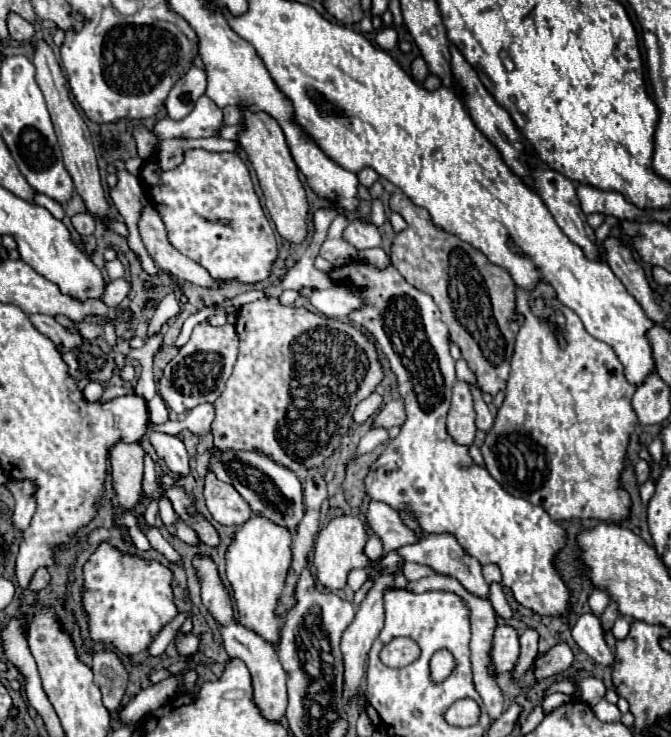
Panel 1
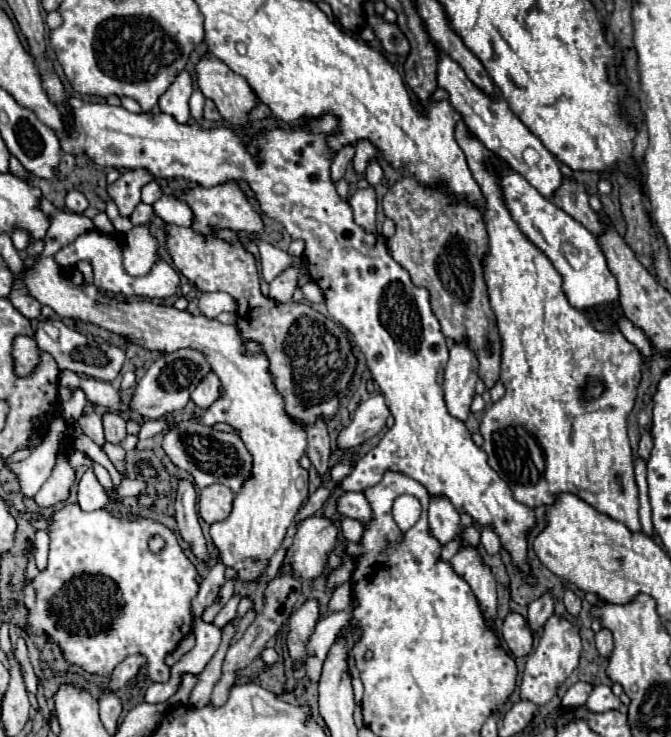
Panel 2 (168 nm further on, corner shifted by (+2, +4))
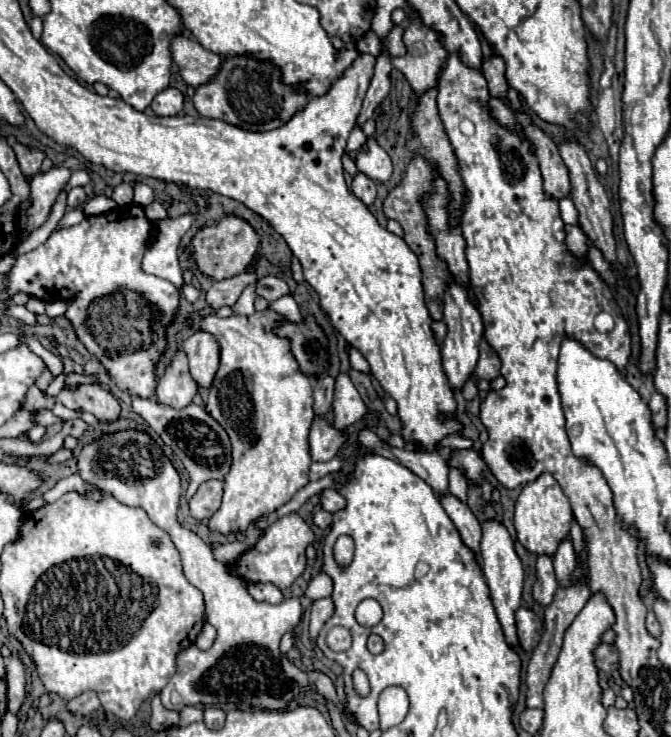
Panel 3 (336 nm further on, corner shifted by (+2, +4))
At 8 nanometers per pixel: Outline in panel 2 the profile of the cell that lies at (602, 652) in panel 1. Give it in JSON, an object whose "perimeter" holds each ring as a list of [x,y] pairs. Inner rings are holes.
{"perimeter":[[[565,590],[565,596],[563,596],[563,602],[565,602],[565,608],[571,616],[579,616],[581,612],[581,598],[573,592],[573,590]]]}

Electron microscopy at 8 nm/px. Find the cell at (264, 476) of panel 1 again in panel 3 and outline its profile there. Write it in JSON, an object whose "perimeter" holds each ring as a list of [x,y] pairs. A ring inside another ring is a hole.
{"perimeter":[[[133,398],[133,410],[163,438],[163,442],[173,450],[173,454],[183,462],[187,468],[191,482],[185,492],[185,498],[189,500],[201,482],[217,478],[223,480],[223,476],[231,468],[231,442],[227,432],[221,428],[221,424],[207,414],[203,406],[189,404],[181,410],[175,410],[171,406],[165,406],[157,402],[155,398]]]}

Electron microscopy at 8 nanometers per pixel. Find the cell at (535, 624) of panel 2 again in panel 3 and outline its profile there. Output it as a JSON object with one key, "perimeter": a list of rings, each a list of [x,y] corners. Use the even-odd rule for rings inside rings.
{"perimeter":[[[541,554],[537,556],[537,582],[533,584],[533,598],[539,604],[549,606],[555,590],[557,590],[557,578],[553,572],[553,558]]]}

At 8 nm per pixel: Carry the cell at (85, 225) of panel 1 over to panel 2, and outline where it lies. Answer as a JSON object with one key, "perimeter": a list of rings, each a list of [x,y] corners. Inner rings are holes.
{"perimeter":[[[73,190],[73,192],[69,192],[67,194],[67,198],[65,198],[65,204],[67,204],[67,208],[71,210],[71,212],[75,212],[75,214],[83,214],[85,210],[87,210],[87,200],[85,200],[85,196],[79,192],[79,190]]]}

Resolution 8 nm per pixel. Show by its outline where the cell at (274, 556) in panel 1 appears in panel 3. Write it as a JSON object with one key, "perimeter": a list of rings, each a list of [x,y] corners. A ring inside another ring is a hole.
{"perimeter":[[[271,308],[263,312],[255,312],[251,316],[229,316],[219,318],[217,314],[209,314],[205,318],[199,318],[193,314],[187,324],[195,324],[201,330],[207,330],[217,336],[221,344],[221,366],[215,374],[213,386],[209,390],[207,400],[207,412],[227,430],[231,446],[233,446],[233,462],[229,468],[229,474],[223,478],[225,494],[223,504],[215,512],[215,516],[209,520],[209,528],[217,530],[221,534],[233,532],[245,532],[245,528],[259,516],[273,512],[275,508],[289,502],[297,490],[309,484],[309,428],[313,422],[313,384],[307,374],[301,374],[301,368],[297,366],[297,360],[293,358],[289,350],[289,338],[281,338],[273,334],[277,326],[283,326],[287,320],[285,316],[273,312]]]}

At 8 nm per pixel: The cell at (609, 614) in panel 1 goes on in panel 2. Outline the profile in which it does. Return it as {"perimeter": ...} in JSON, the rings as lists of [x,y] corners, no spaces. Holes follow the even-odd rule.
{"perimeter":[[[601,628],[597,634],[595,634],[595,644],[599,648],[599,654],[601,656],[609,656],[611,654],[611,648],[613,648],[613,638],[611,638],[611,632],[607,628]]]}

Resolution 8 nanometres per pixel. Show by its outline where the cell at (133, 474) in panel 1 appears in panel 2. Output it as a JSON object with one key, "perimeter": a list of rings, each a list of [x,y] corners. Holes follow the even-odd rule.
{"perimeter":[[[103,414],[103,428],[105,428],[105,440],[119,446],[127,432],[125,432],[125,418],[121,414]]]}

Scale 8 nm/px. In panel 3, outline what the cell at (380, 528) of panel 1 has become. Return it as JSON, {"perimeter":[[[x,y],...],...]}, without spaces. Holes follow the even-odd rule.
{"perimeter":[[[329,488],[329,490],[321,492],[321,506],[327,512],[337,512],[337,510],[345,508],[345,498],[337,490]]]}

